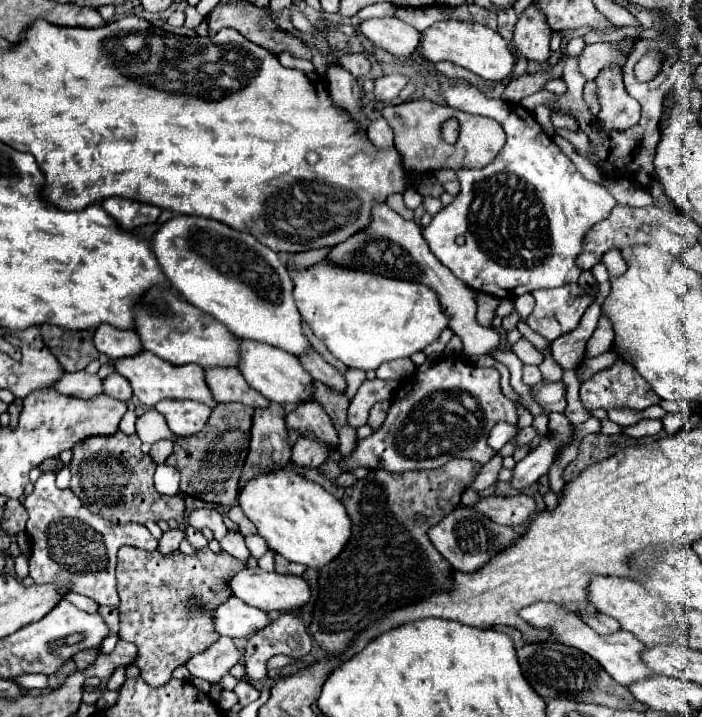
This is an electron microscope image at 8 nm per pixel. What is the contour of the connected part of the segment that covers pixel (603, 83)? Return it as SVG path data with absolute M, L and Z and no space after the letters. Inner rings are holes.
M614 64L602 70L594 80L598 86L596 94L600 102L598 120L604 132L626 130L640 120L640 104L632 96L628 96L622 74L622 66Z

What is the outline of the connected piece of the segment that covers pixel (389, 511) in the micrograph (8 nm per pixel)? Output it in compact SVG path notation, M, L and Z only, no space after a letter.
M450 460L442 468L428 472L392 474L372 470L364 482L360 480L352 488L346 488L342 504L352 520L352 536L344 550L320 568L320 592L308 626L314 642L326 656L344 654L360 632L392 610L454 586L454 568L436 552L426 532L460 504L462 492L474 482L480 468L472 460Z

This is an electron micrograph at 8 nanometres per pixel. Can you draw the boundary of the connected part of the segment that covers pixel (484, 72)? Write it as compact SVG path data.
M446 20L446 22L436 22L430 28L420 32L420 48L418 48L428 60L440 62L448 60L454 62L466 70L472 70L476 76L484 80L494 80L500 82L504 80L514 66L514 54L510 50L510 44L494 30L490 30L484 24L476 22L458 22L458 20Z

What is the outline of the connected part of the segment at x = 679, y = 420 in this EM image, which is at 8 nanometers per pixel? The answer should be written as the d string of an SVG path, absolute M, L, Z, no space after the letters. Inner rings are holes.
M674 412L674 414L666 414L662 418L662 424L664 424L664 430L668 434L676 434L680 430L684 430L684 424L686 424L686 414L684 412Z

